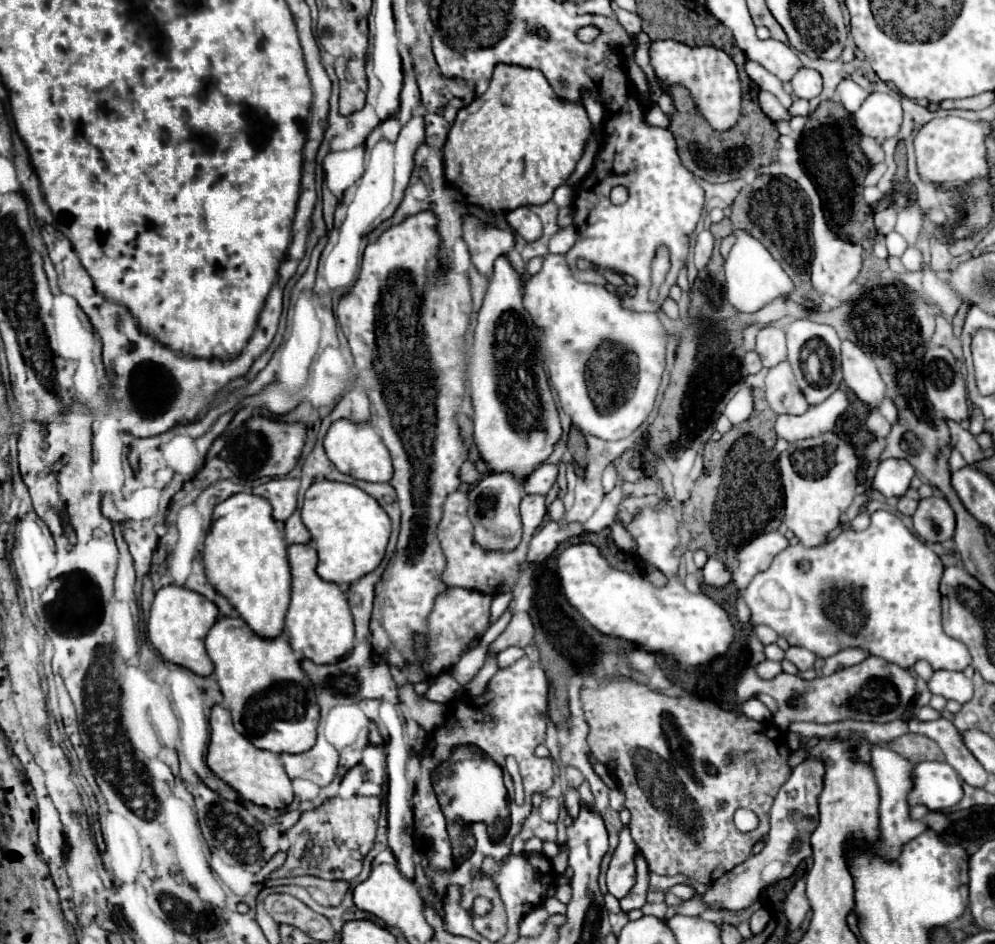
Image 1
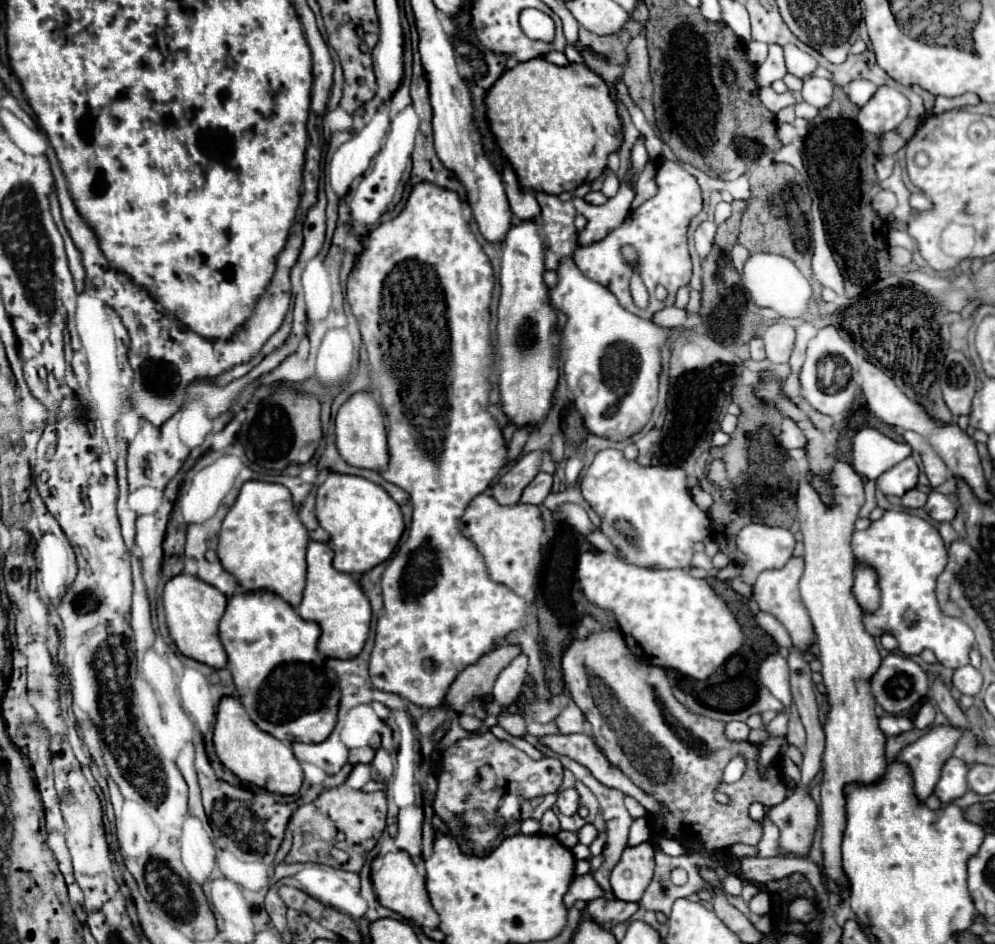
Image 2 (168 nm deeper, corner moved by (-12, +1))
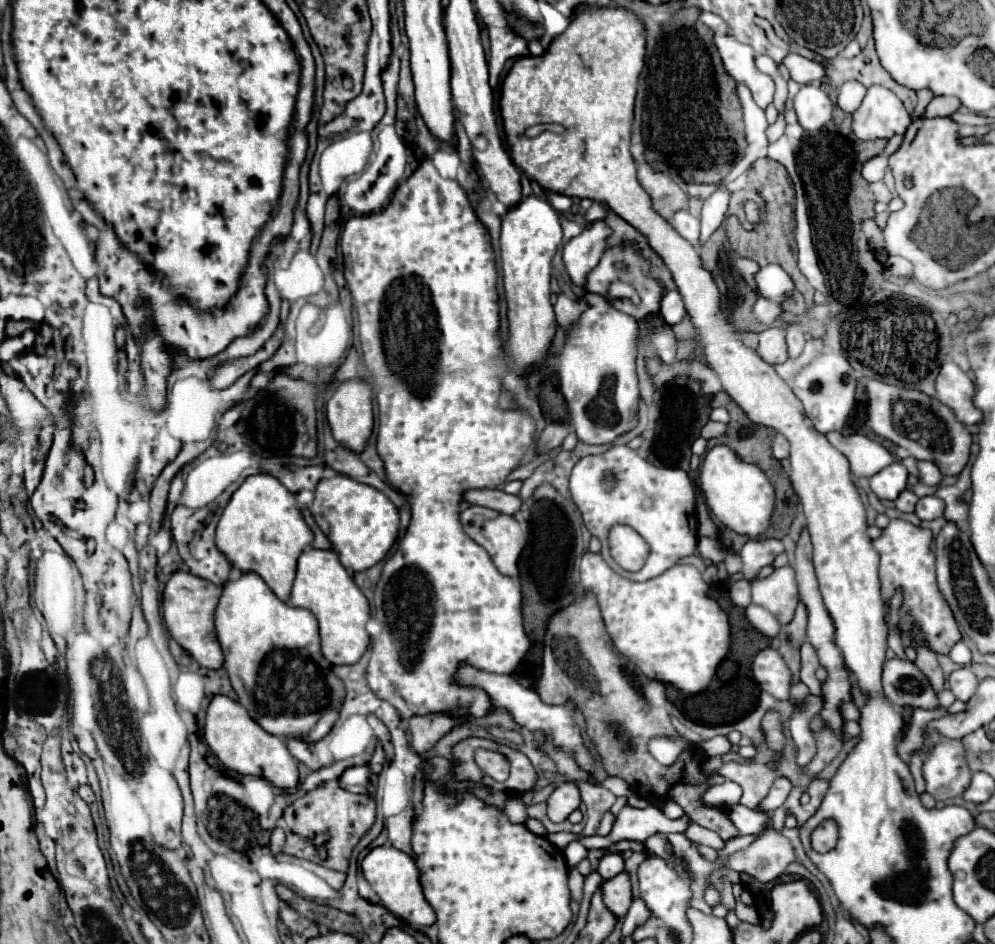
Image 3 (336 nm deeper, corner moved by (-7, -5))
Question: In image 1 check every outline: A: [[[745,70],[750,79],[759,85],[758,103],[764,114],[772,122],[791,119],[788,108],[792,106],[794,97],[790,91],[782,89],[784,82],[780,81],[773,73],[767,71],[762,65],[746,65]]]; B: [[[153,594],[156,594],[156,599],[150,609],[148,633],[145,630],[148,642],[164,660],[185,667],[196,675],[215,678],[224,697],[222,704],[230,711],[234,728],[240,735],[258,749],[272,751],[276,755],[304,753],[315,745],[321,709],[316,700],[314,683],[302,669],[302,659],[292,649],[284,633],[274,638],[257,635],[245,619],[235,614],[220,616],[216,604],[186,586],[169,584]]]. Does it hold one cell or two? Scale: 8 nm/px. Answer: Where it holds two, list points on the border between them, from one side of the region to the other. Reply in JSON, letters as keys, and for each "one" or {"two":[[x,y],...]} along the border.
{"A":{"two":[[761,90],[764,89],[771,92],[787,108]]},"B":{"two":[[219,615],[206,633],[204,640],[205,651],[214,667],[213,675]]}}

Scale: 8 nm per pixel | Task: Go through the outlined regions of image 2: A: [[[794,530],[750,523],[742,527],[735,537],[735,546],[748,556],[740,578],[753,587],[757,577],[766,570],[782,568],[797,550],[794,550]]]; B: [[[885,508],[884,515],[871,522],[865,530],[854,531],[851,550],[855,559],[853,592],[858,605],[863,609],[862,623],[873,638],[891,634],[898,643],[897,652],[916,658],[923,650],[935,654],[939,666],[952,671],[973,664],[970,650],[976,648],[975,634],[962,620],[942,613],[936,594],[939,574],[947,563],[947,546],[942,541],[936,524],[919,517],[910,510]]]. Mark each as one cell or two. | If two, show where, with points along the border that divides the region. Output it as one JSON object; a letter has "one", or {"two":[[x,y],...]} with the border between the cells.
{"A":"one","B":{"two":[[855,563],[872,570],[876,575],[880,593],[877,607],[873,611],[863,611]]}}

